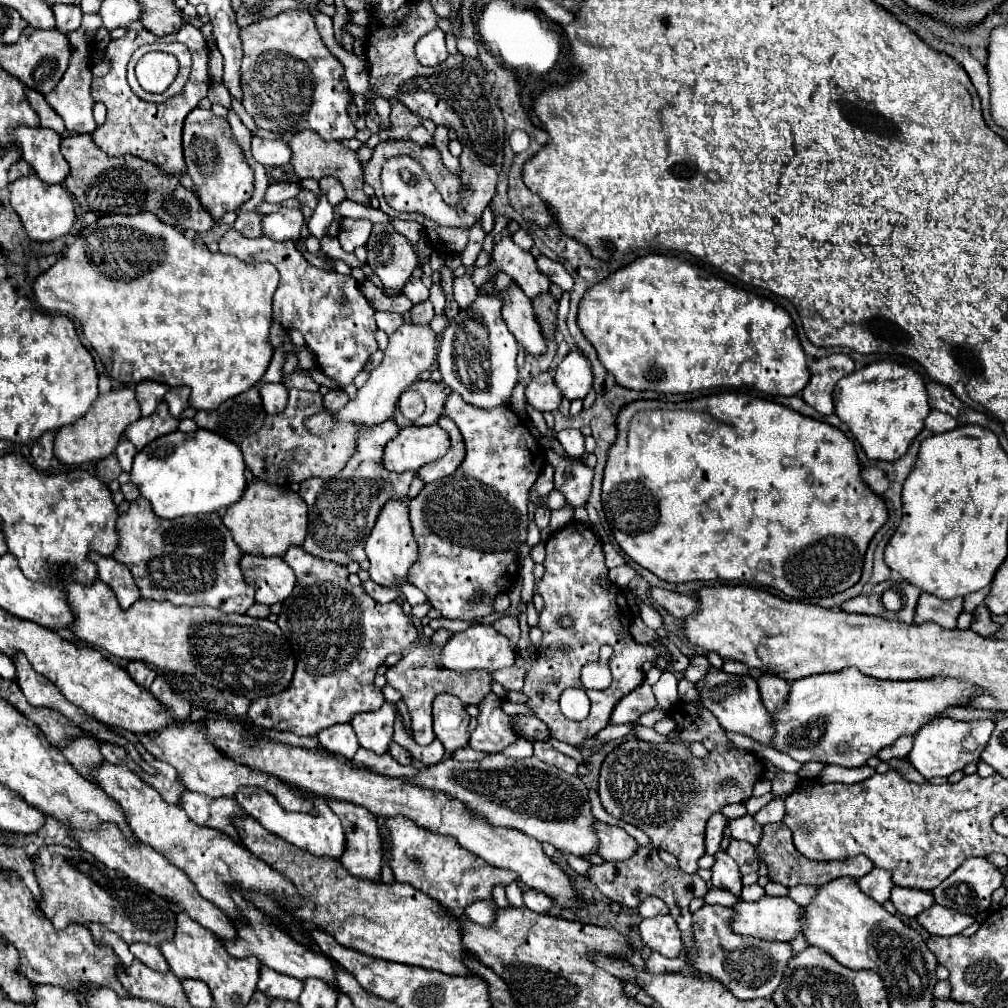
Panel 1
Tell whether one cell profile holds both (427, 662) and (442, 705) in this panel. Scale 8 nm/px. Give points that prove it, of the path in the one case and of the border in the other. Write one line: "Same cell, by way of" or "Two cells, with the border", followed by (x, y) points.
Two cells, with the border (436, 739), (433, 728), (432, 703), (437, 694), (452, 694), (459, 697), (461, 702), (464, 702), (466, 705)

